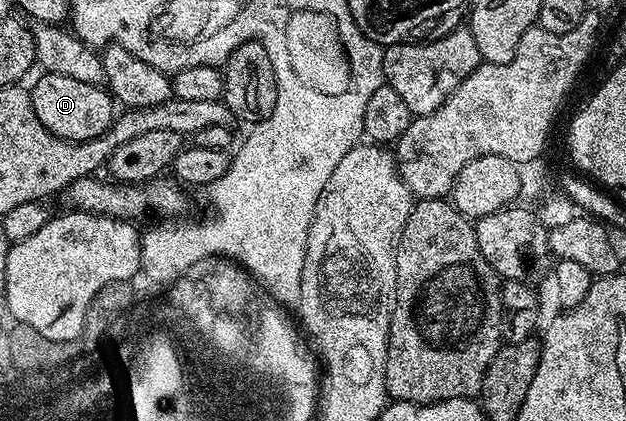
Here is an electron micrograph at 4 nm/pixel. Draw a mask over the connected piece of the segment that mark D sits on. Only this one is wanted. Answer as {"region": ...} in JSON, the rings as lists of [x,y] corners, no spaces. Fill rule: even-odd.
{"region":[[[42,74],[42,79],[31,87],[35,117],[53,135],[69,139],[72,143],[82,143],[99,137],[113,124],[115,118],[115,100],[104,86],[75,81],[72,77]]]}

